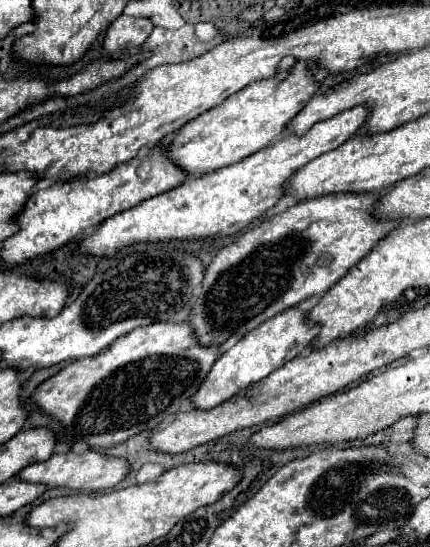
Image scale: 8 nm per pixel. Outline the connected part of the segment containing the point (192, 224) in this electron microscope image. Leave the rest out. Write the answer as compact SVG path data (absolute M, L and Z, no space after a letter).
M356 105L354 109L348 109L348 111L340 113L340 115L334 115L330 119L326 119L326 121L320 121L320 123L312 125L304 135L282 135L280 141L274 141L266 149L248 155L248 159L242 159L238 163L232 163L228 167L222 167L222 169L216 169L216 171L210 171L210 173L204 173L204 175L198 175L198 177L190 177L180 187L170 189L166 193L160 193L160 195L156 195L156 197L152 197L148 201L142 201L134 209L122 211L122 213L106 219L100 225L98 231L88 235L80 243L80 253L114 255L122 247L126 247L130 243L138 243L138 241L204 239L204 237L212 237L212 235L218 235L218 237L234 235L234 233L242 231L244 227L248 227L254 219L262 217L270 207L274 207L284 197L284 185L288 183L292 173L296 173L304 163L310 163L312 159L320 157L322 153L332 151L332 149L340 147L344 141L348 141L366 123L368 115L370 115L370 107L368 105Z

